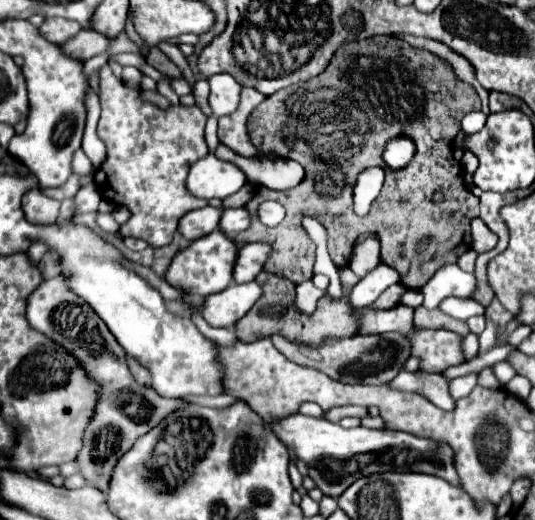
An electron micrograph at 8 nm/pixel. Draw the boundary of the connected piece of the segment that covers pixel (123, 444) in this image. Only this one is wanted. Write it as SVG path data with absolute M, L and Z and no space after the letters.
M59 274L57 278L45 280L33 292L33 296L29 296L27 320L35 330L43 332L53 342L65 346L67 352L75 354L79 362L83 362L91 378L95 378L103 386L101 400L97 404L97 416L85 432L85 444L77 456L77 462L81 466L81 474L85 474L85 480L89 484L107 490L117 460L133 446L139 436L155 428L169 412L183 406L183 402L165 400L163 396L157 396L153 388L139 386L133 380L125 364L125 350L117 344L117 340L113 338L105 322L95 314L95 310L67 286L65 278L65 274Z

